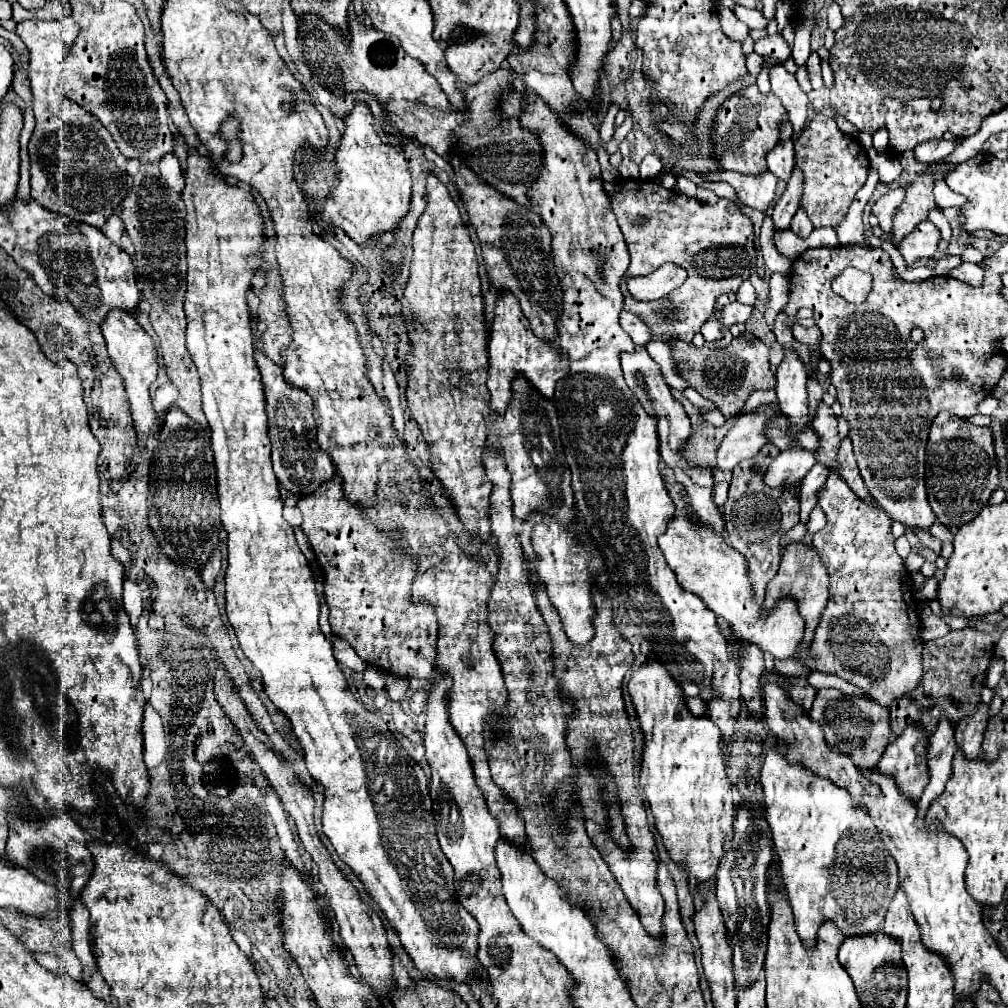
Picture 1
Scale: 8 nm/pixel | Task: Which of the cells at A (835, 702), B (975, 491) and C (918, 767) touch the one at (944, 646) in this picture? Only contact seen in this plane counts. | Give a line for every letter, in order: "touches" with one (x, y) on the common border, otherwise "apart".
A: touches (889, 723)
B: apart
C: touches (910, 724)

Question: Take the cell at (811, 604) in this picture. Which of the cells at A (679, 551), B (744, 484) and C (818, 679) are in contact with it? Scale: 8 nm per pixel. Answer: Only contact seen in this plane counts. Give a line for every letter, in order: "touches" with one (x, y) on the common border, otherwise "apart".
A: touches (798, 613)
B: touches (773, 577)
C: apart

